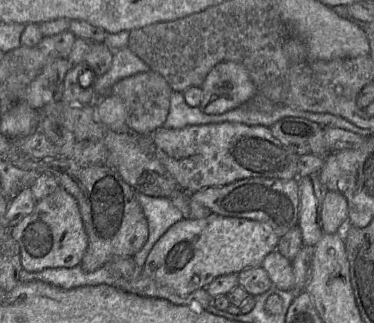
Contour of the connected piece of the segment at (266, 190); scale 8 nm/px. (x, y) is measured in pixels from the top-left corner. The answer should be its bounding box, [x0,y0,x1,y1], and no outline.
[191,177,299,237]

